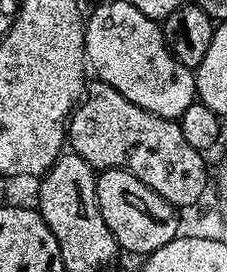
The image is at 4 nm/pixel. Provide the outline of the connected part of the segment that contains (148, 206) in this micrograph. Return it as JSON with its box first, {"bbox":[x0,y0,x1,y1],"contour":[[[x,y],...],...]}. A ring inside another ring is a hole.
{"bbox":[97,169,179,255],"contour":[[[102,169],[97,173],[97,202],[99,211],[103,211],[103,223],[107,223],[111,235],[124,252],[126,249],[129,253],[148,255],[159,251],[163,243],[171,243],[179,235],[179,213],[175,206],[126,169]]]}

